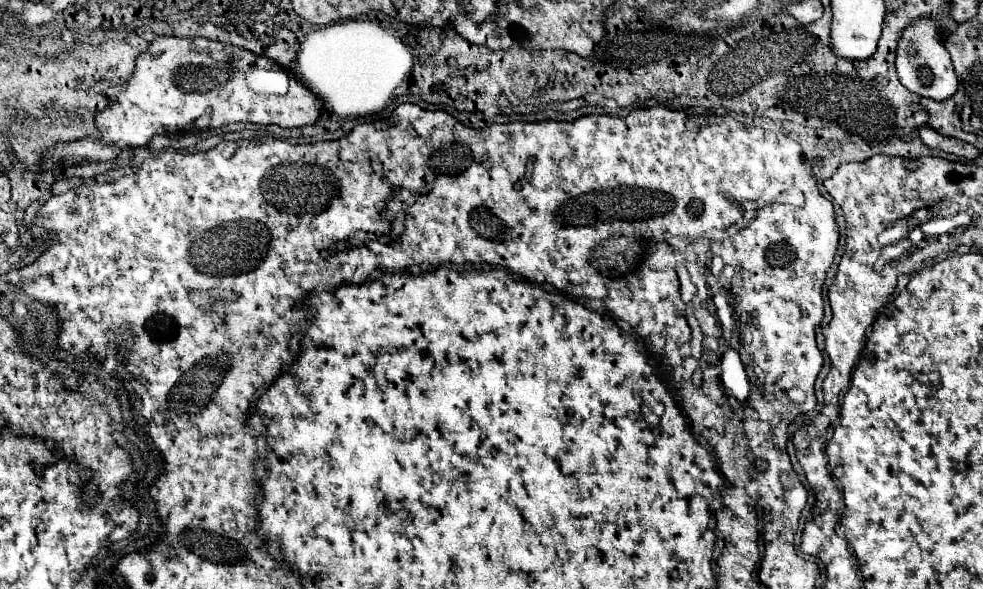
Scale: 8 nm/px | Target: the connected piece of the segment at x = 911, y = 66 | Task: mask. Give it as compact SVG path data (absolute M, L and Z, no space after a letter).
M921 16L905 26L897 46L897 72L901 84L907 90L933 100L947 100L949 96L953 96L953 92L957 92L959 84L951 64L951 56L943 40L939 40L941 36L943 28L937 28L937 22L931 16Z

